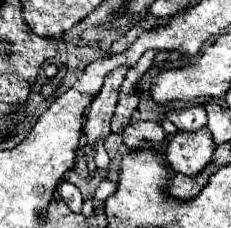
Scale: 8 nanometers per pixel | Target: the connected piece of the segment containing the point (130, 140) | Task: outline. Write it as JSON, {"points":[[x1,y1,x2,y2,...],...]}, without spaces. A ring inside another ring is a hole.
{"points":[[131,122,123,130,123,142,131,150,141,150,145,144,161,146,165,140,165,130,155,122]]}

